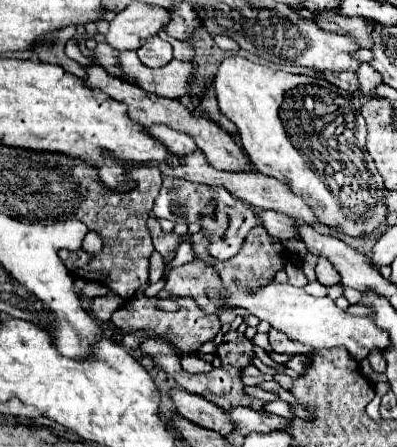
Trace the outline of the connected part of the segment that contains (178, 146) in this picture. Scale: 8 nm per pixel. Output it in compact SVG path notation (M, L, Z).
M153 124L149 128L145 128L145 132L149 136L153 136L155 140L159 140L171 154L175 156L183 156L187 152L193 152L197 150L195 142L191 140L191 136L183 134L183 132L177 132L177 130L171 130L167 126L159 126L159 124Z

